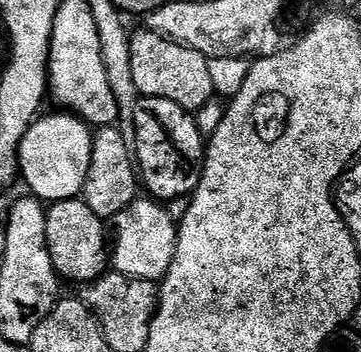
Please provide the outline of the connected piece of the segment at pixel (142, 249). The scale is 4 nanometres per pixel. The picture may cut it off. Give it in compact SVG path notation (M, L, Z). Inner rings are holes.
M150 197L133 199L119 215L112 220L112 267L122 275L136 277L137 279L152 279L161 281L166 278L168 269L176 257L178 244L178 223L165 211L161 202Z

